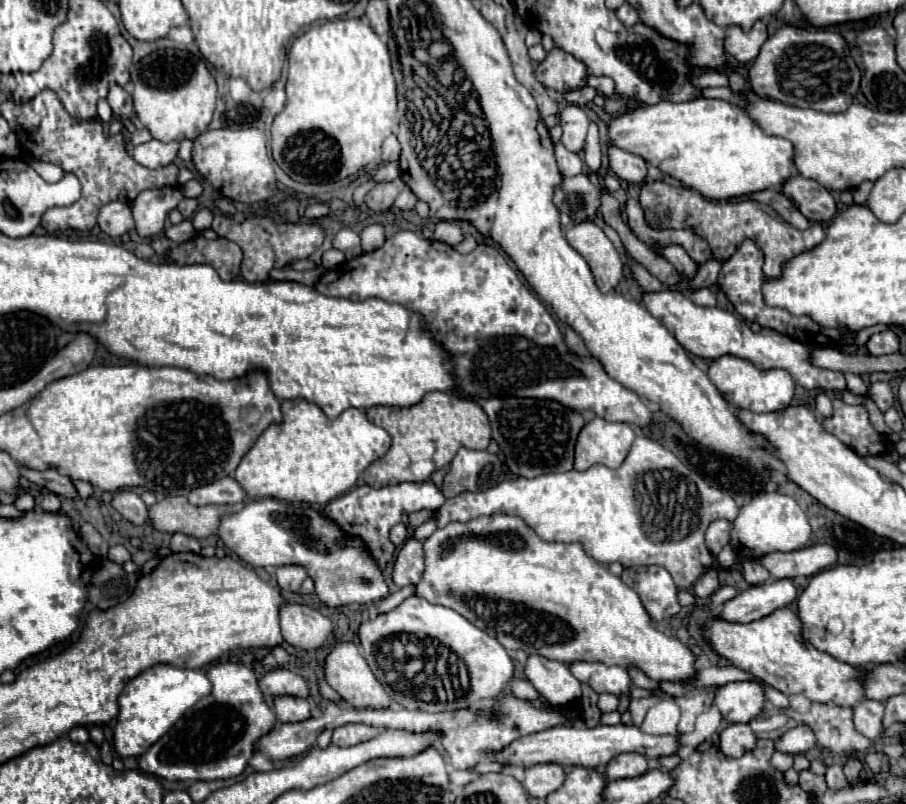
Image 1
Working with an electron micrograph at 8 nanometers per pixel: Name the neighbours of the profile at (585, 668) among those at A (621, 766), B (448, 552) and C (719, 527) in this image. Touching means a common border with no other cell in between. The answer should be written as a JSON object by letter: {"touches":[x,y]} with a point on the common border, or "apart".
{"A":"apart","B":{"touches":[599,661]},"C":"apart"}

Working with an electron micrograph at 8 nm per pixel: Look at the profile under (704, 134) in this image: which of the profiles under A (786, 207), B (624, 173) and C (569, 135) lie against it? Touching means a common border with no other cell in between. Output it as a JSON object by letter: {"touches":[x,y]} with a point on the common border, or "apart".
{"A":{"touches":[760,190]},"B":{"touches":[628,151]},"C":"apart"}

